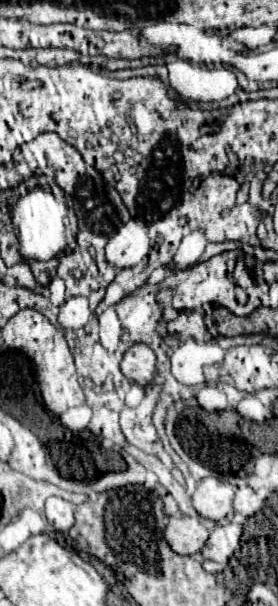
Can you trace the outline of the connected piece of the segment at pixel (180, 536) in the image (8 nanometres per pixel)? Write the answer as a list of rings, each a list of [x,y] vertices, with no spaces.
[[[170,517],[164,537],[174,553],[196,555],[208,541],[208,529],[194,517]]]

